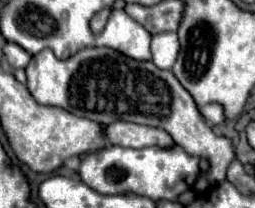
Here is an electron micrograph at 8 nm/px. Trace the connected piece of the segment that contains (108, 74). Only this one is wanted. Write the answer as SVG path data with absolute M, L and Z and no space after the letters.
M107 47L81 49L75 57L65 61L57 59L51 49L43 49L31 57L25 71L27 89L39 105L61 107L77 117L85 117L101 125L125 119L139 125L161 127L181 149L189 151L189 155L209 161L209 169L205 173L209 185L217 185L227 179L227 167L235 159L233 141L213 133L193 97L181 87L171 71L157 69L151 61L129 59Z

